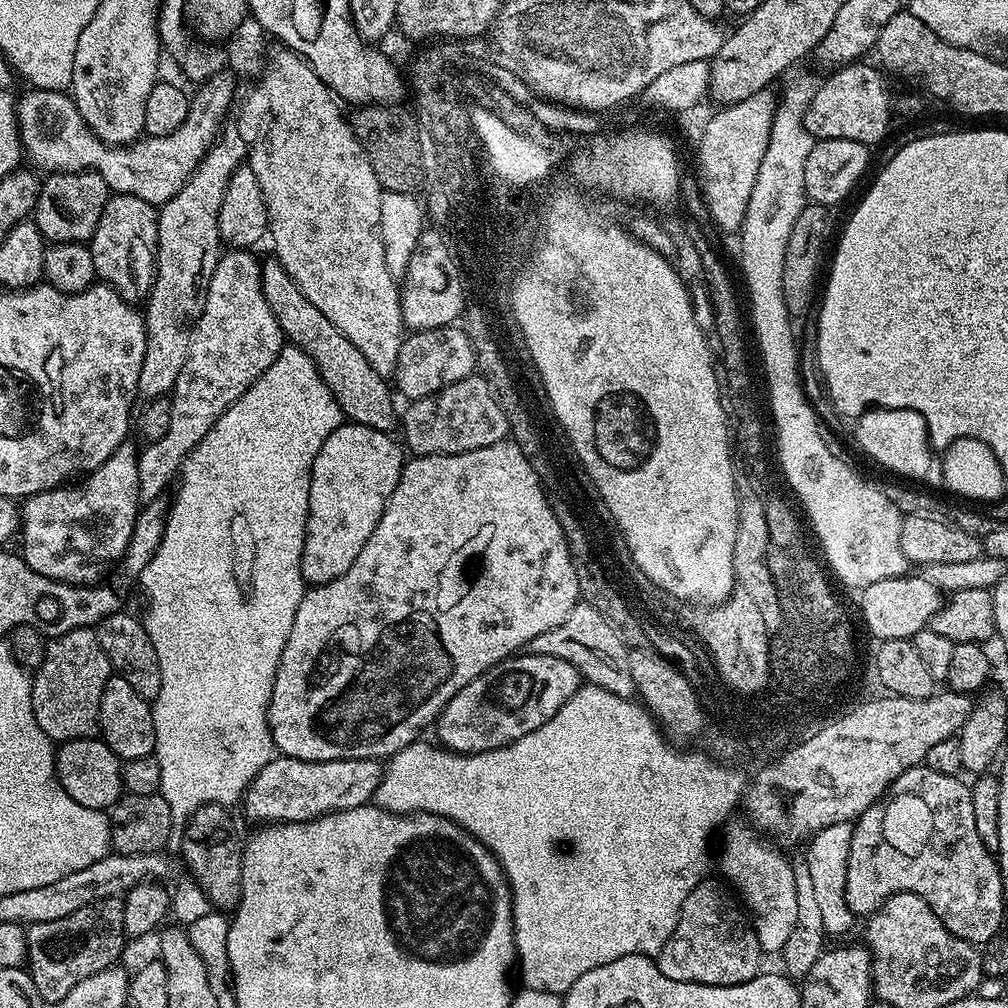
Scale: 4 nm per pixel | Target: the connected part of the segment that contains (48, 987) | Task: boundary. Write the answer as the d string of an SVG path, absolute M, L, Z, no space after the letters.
M123 899L99 900L90 906L82 906L82 910L74 910L66 918L58 918L58 922L38 922L27 925L28 958L27 971L34 978L34 986L38 986L38 994L45 1005L51 1006L82 978L90 978L90 974L98 974L98 970L106 970L117 963L120 951L124 948L126 935L123 928Z

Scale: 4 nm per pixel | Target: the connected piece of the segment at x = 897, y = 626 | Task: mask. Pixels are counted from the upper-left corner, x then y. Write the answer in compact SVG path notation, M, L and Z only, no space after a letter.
M912 575L876 580L873 585L866 586L860 610L869 637L877 636L880 642L911 640L914 634L931 625L934 614L941 606L942 593L924 575Z

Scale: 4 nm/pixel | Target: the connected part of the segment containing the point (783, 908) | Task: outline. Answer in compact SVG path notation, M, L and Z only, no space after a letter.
M747 823L731 824L723 829L725 832L724 845L720 848L720 872L736 887L735 895L742 901L750 917L761 953L780 954L793 931L794 922L797 921L797 891L794 890L791 859L787 855L784 857L780 853L783 851L769 843L755 827Z

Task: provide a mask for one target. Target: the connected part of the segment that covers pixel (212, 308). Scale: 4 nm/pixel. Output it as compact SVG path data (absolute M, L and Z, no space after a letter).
M248 250L225 251L214 268L210 290L206 294L206 306L192 331L190 358L186 358L186 366L182 366L182 374L178 374L178 382L170 393L170 427L166 429L166 434L162 434L162 438L145 443L145 448L141 447L138 452L138 490L141 501L159 500L168 487L168 491L173 487L184 466L184 459L198 442L202 442L202 438L206 438L224 411L238 402L238 398L242 398L242 394L246 394L246 390L250 390L250 386L254 386L262 374L266 374L268 367L278 358L280 349L285 347L285 337L270 306L266 304L266 294L262 294L261 261L255 260L252 255Z

